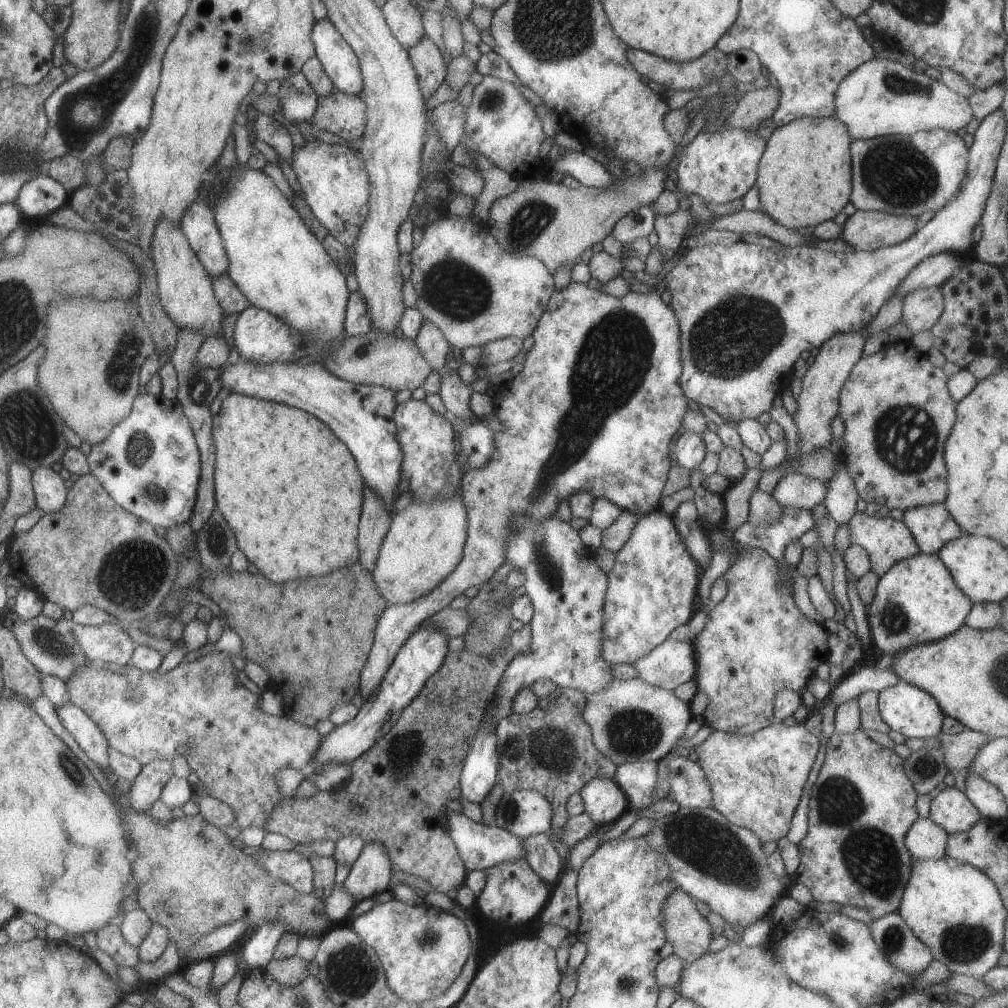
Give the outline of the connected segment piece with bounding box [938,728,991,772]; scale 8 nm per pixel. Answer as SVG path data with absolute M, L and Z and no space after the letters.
M967 728L952 735L939 734L938 739L948 772L952 769L967 770L979 749L991 740L986 734Z

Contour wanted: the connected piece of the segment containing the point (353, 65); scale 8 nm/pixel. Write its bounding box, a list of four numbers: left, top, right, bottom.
[310,17,362,95]

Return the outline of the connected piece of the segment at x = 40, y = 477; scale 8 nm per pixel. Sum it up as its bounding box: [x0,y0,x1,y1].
[32,466,66,513]

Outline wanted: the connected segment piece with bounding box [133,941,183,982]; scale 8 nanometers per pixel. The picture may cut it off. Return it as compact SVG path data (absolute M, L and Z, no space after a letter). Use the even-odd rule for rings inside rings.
M169 941L165 950L153 962L145 963L141 960L133 967L137 972L138 977L145 982L155 982L155 980L162 980L168 975L180 972L183 968L176 951L176 944Z

